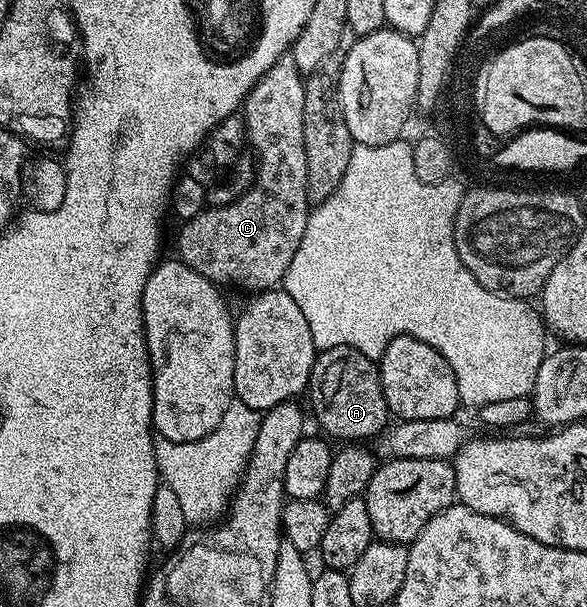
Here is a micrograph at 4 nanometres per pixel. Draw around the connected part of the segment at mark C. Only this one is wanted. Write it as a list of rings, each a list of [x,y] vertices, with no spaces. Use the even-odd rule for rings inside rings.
[[[286,53],[282,55],[274,65],[271,66],[270,69],[267,70],[263,76],[258,79],[258,81],[252,86],[252,90],[250,93],[244,97],[243,103],[242,103],[242,117],[244,120],[244,133],[246,135],[246,142],[249,147],[252,146],[254,149],[257,150],[258,153],[260,153],[260,162],[258,158],[258,165],[255,167],[254,170],[254,177],[252,179],[252,187],[249,188],[241,198],[236,198],[231,202],[230,204],[226,204],[225,206],[208,206],[206,209],[204,209],[203,212],[201,212],[198,216],[194,216],[193,218],[187,219],[183,223],[184,226],[180,230],[180,235],[176,238],[176,246],[180,251],[178,251],[178,257],[180,261],[187,264],[190,268],[194,268],[194,272],[198,272],[202,276],[206,276],[206,280],[210,280],[211,282],[216,283],[217,286],[221,288],[227,288],[227,286],[241,286],[244,290],[252,290],[248,292],[259,292],[262,290],[271,290],[273,288],[279,287],[281,283],[284,281],[284,277],[286,276],[286,272],[290,268],[290,260],[294,260],[294,252],[298,252],[298,244],[302,244],[302,232],[306,232],[306,224],[308,223],[308,216],[310,213],[310,203],[308,201],[308,173],[306,172],[306,144],[304,143],[304,84],[305,84],[306,78],[305,75],[300,73],[300,69],[298,68],[298,64],[294,64],[294,60],[292,59],[291,53]]]

